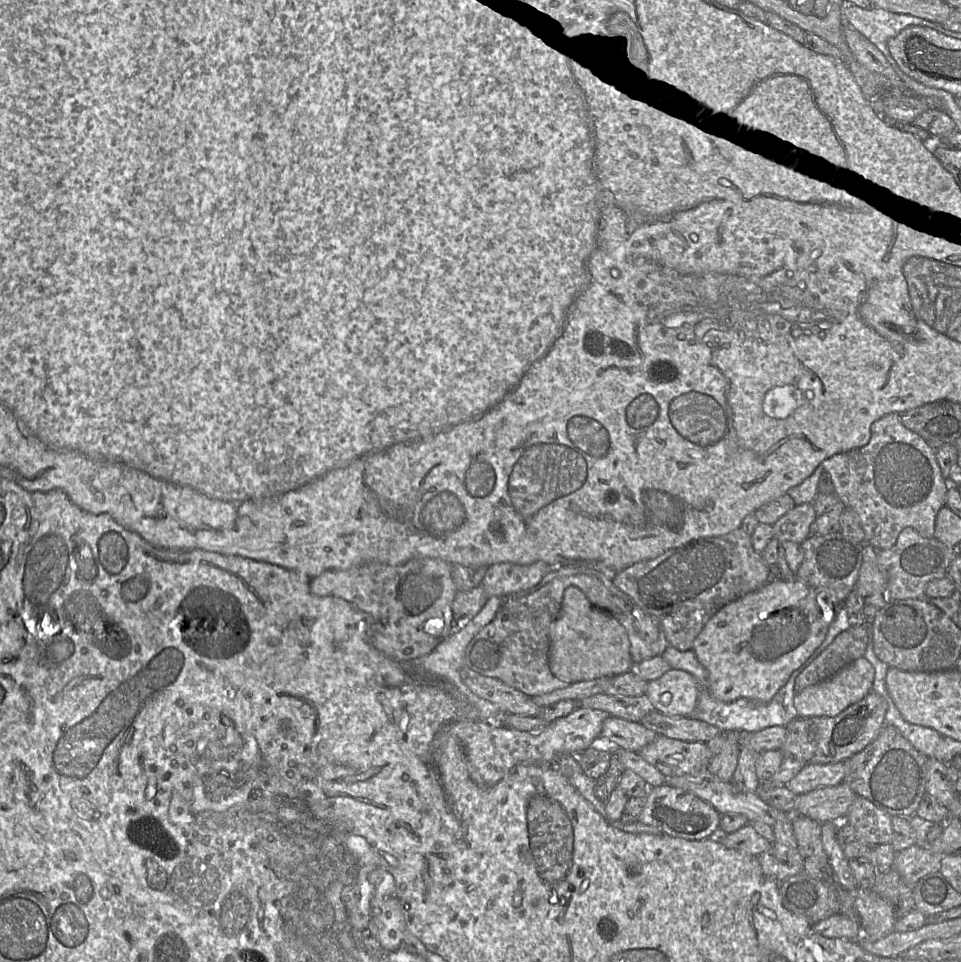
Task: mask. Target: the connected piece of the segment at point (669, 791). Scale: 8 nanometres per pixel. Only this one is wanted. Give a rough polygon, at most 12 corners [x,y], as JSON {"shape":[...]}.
{"shape":[[664,784],[648,788],[638,821],[699,841],[720,828],[711,804]]}

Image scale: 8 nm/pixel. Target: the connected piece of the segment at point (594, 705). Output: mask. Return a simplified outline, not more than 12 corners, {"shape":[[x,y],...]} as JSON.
{"shape":[[597,694],[578,707],[638,723],[655,711],[646,694]]}

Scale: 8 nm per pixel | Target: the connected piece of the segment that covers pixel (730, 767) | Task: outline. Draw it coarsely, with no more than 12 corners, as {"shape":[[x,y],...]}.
{"shape":[[724,732],[725,743],[707,770],[731,782],[738,764],[740,734]]}

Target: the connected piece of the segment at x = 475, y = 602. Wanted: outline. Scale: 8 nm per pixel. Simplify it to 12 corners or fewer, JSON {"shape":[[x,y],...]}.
{"shape":[[482,585],[457,591],[452,632],[463,628],[486,602]]}

